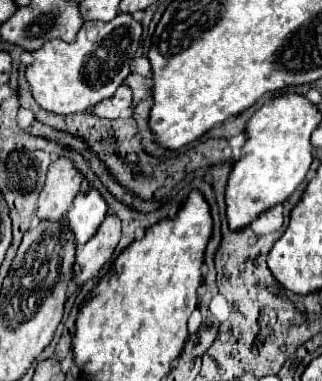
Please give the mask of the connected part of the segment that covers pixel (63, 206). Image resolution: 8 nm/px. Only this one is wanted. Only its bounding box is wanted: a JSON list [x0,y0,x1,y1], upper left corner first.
[37,156,83,220]

